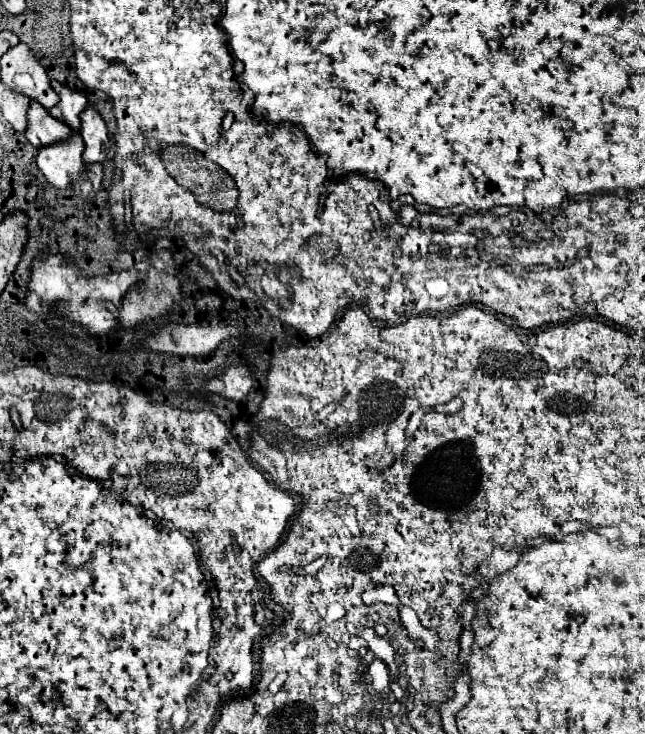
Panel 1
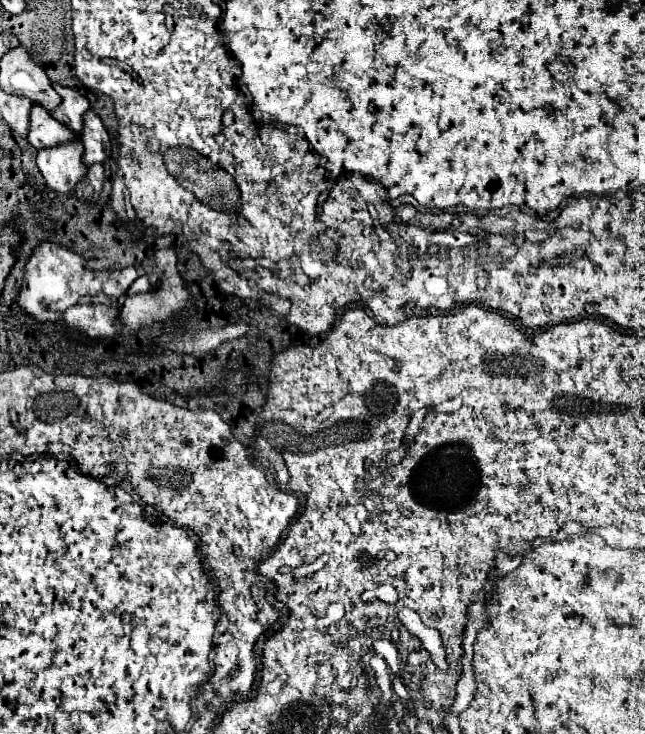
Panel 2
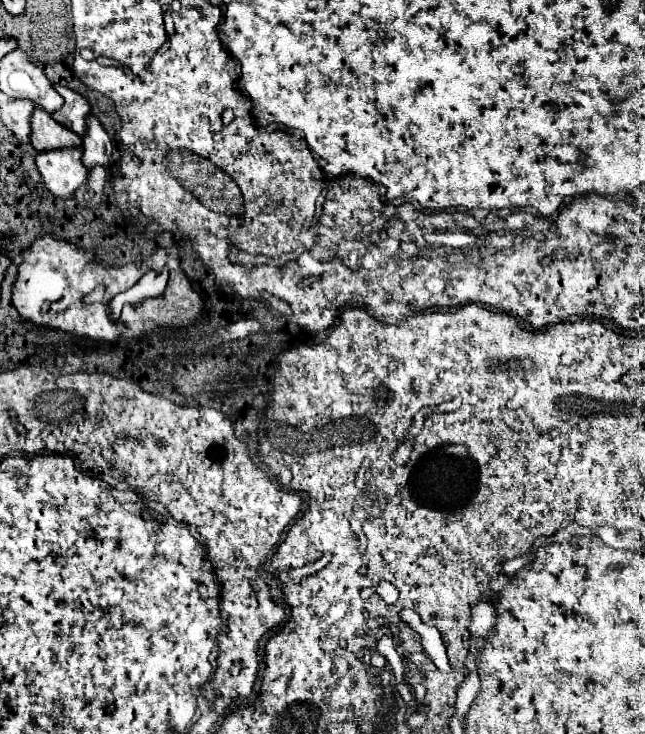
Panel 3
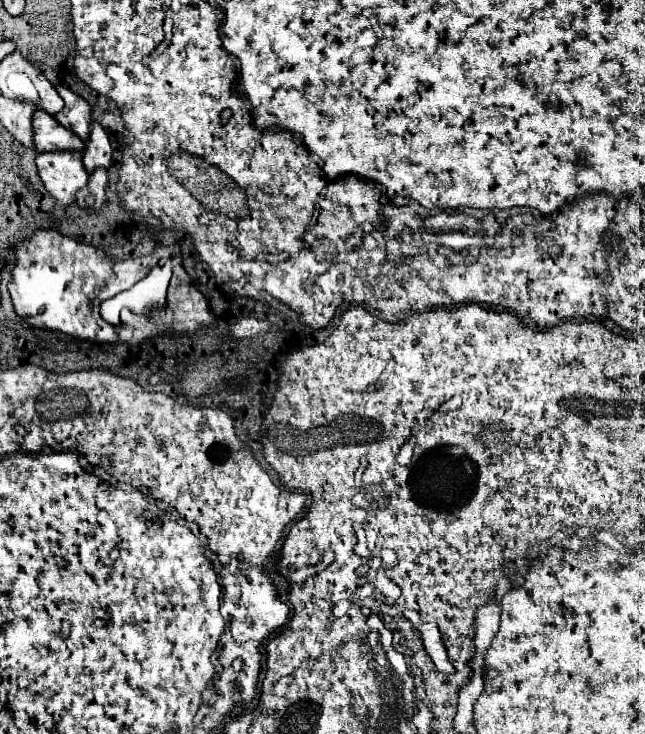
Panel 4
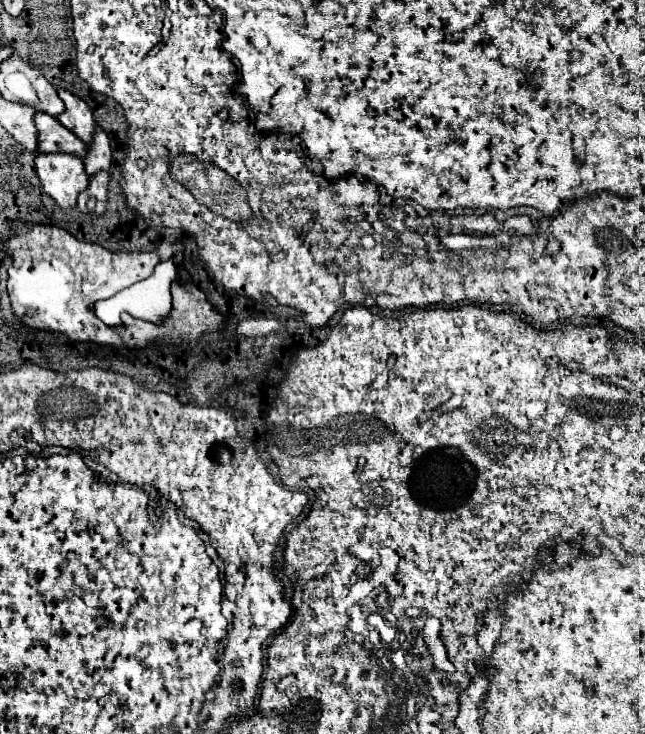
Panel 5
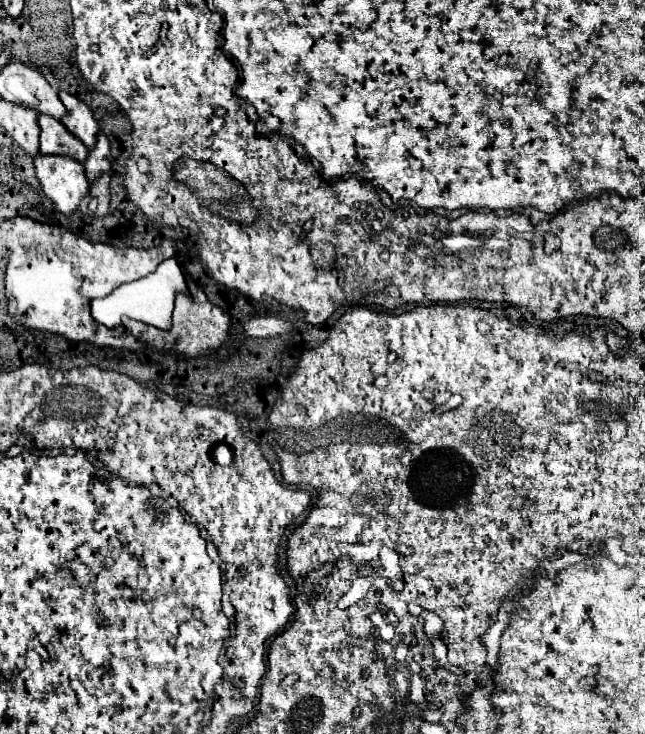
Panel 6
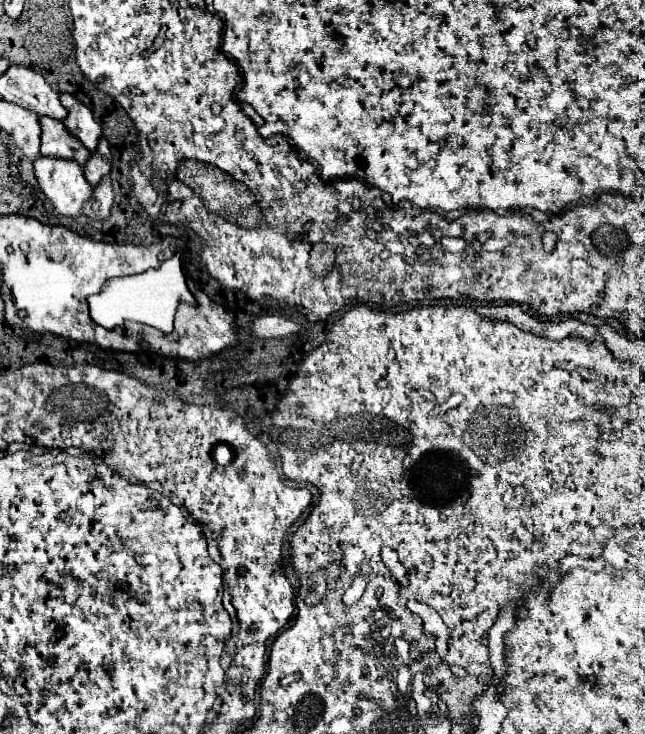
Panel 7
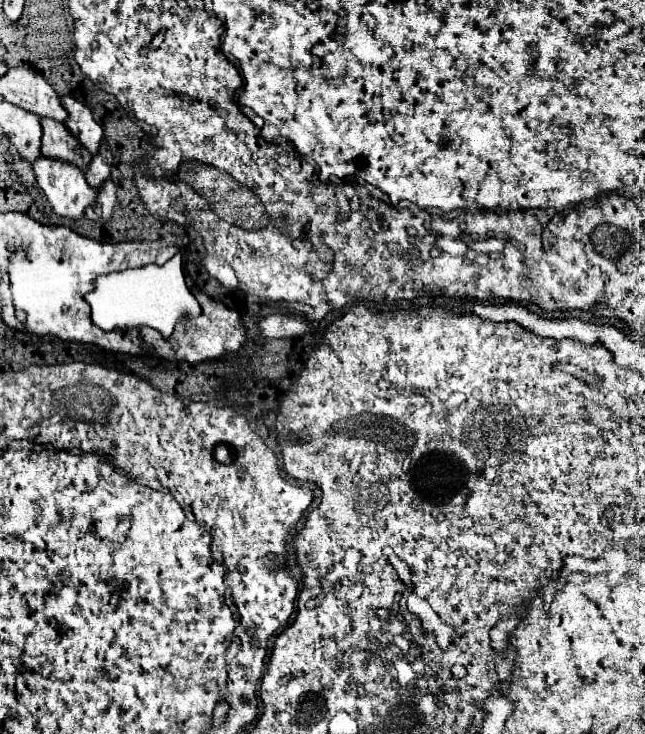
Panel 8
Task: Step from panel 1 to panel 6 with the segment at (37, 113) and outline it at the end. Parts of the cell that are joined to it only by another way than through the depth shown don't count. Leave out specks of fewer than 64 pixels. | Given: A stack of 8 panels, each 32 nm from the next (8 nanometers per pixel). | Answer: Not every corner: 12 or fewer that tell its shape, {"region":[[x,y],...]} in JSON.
{"region":[[38,114],[40,154],[86,160],[88,148],[60,120]]}

